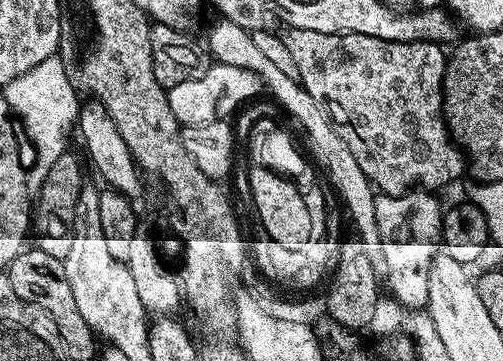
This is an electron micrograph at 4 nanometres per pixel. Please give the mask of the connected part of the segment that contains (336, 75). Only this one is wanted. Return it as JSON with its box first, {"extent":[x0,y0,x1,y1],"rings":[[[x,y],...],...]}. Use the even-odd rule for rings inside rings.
{"extent":[283,29,466,196],"rings":[[[283,29],[286,50],[298,66],[300,85],[326,110],[336,132],[345,139],[362,172],[383,195],[400,196],[410,186],[437,190],[466,172],[466,157],[450,139],[444,123],[446,52],[430,41],[383,41],[367,34],[318,34],[314,30]]]}

